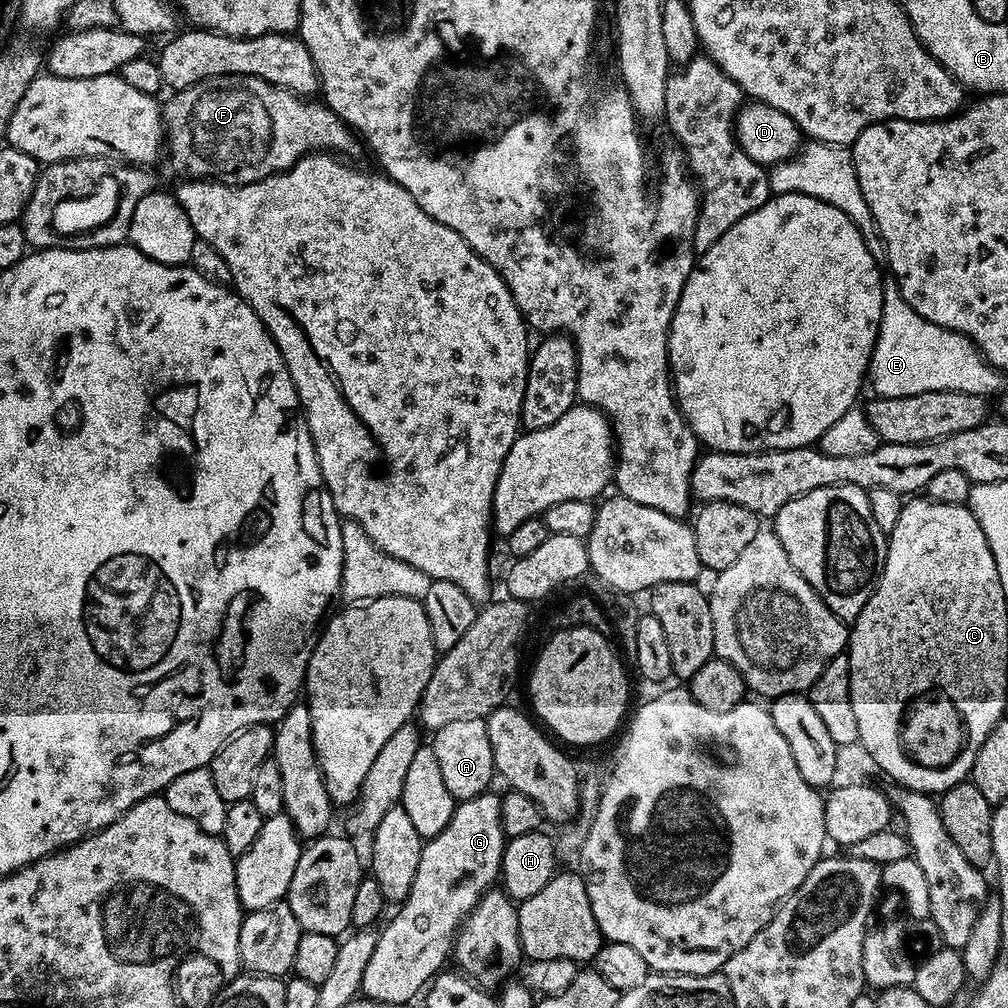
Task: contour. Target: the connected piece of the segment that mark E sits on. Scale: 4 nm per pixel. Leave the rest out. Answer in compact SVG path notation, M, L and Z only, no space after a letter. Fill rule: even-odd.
M888 274L882 279L880 332L876 335L872 360L868 363L867 379L870 381L870 388L872 384L873 393L886 398L902 398L927 392L961 392L988 398L991 397L991 392L999 393L1001 391L999 388L1003 386L1005 377L980 355L976 345L964 333L951 332L949 328L932 324L916 313L901 298L900 287L896 284L895 276Z

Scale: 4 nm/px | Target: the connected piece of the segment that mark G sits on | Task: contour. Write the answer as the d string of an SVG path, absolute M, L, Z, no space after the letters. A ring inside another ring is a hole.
M489 790L480 796L459 801L450 822L446 822L446 830L431 837L421 847L418 874L414 874L410 894L397 907L400 909L397 910L396 917L384 929L379 929L376 937L374 954L370 954L370 962L362 978L362 992L367 999L396 1006L414 999L418 994L420 996L429 981L445 967L444 959L447 956L449 959L453 951L461 923L468 919L480 897L495 885L492 883L497 883L506 837L504 828L500 825L500 796L494 793L495 791Z

